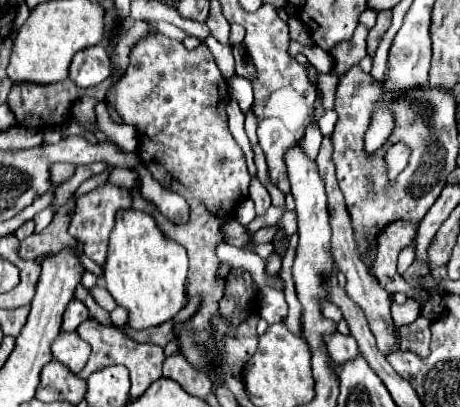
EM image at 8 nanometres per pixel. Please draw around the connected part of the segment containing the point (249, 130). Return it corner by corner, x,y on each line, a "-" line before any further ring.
252,107
246,113
246,135
250,137
250,143
258,143
258,139
256,139
256,113
252,113

